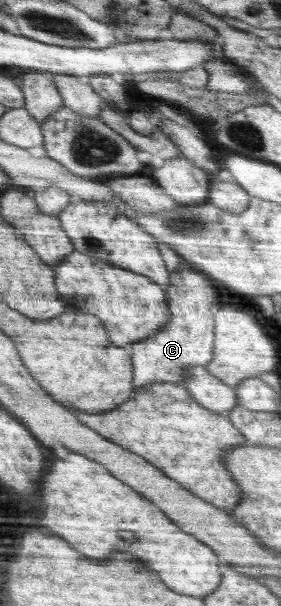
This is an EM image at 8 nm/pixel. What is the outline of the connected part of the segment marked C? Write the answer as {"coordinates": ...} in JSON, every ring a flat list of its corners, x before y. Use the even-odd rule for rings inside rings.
{"coordinates":[[182,257,181,266,172,272,172,280,167,288,171,311,170,323,157,336,130,345,135,363,136,391,159,383,183,385,185,371,190,366,205,366,212,361,212,343,216,343,216,319,212,319,212,303,216,293,210,281,194,271,194,265]]}

